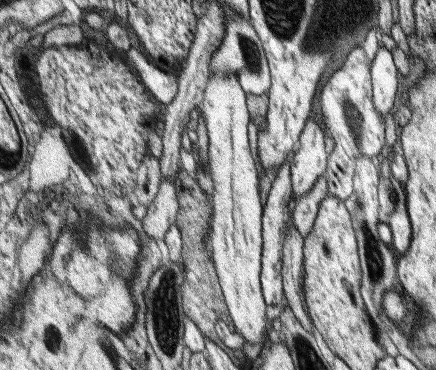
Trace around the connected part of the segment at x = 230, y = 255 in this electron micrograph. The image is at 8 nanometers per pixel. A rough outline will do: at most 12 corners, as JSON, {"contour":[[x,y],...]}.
{"contour":[[212,74],[213,259],[235,330],[268,337],[247,91]]}

